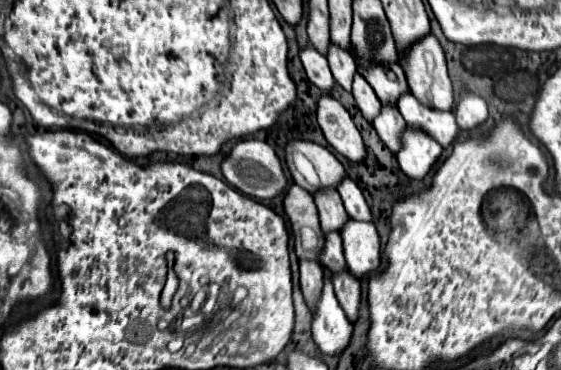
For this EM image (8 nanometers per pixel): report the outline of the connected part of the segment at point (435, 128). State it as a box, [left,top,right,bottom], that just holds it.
[398,93,460,149]

